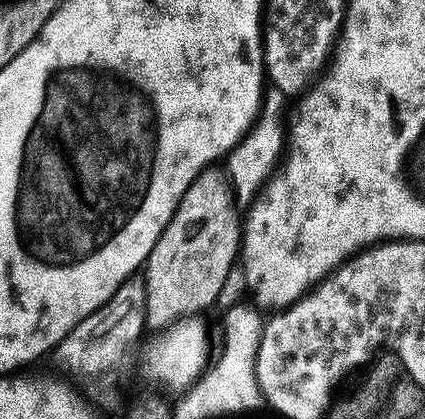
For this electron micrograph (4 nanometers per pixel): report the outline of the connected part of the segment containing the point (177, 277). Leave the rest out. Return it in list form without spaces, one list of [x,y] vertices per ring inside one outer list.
[[[208,166],[197,174],[189,190],[176,206],[175,213],[165,226],[161,238],[147,256],[145,283],[147,286],[146,319],[158,326],[166,326],[178,318],[189,318],[201,308],[207,307],[223,292],[231,267],[236,267],[241,252],[241,216],[235,213],[236,193],[233,191],[231,177],[222,167]]]

